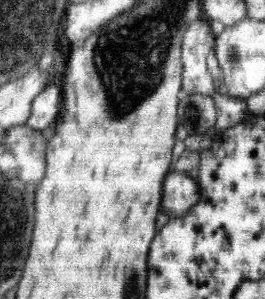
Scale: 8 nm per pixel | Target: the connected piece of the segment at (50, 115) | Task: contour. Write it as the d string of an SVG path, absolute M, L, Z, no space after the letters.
M57 86L46 87L31 105L31 115L26 125L34 130L43 130L51 123L57 123L62 113L62 89Z

